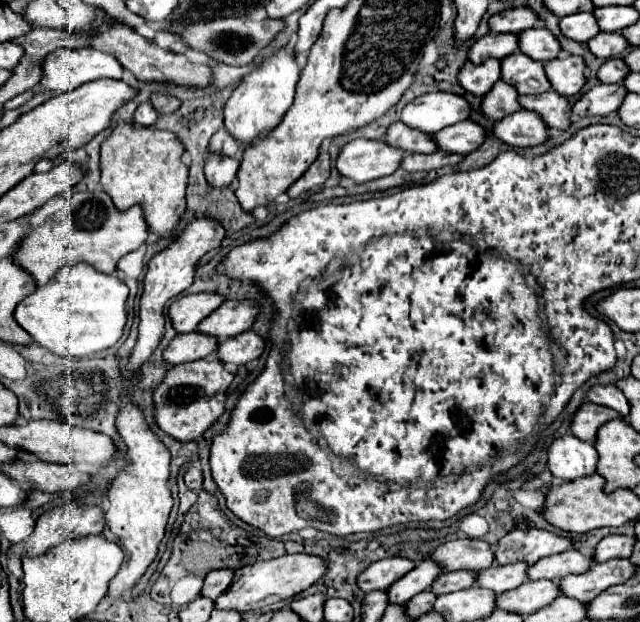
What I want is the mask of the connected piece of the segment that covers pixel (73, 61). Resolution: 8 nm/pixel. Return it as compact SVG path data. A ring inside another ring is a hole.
M92 47L56 49L56 53L44 59L44 77L40 85L44 85L44 89L66 93L94 79L120 79L122 71L122 65L110 53Z

